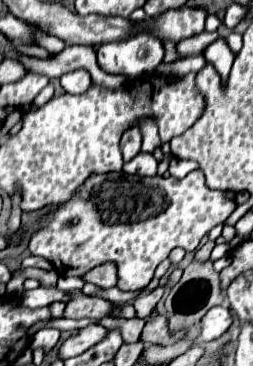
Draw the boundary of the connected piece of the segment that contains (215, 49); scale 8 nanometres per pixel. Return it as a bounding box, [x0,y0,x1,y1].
[204,37,234,81]

